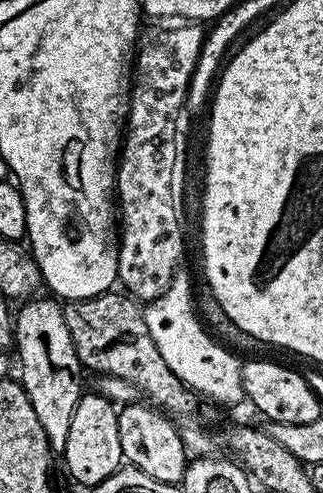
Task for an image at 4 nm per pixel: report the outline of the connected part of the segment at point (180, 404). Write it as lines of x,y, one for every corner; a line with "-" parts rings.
110,291
91,299
70,300
63,307
63,316
73,337
79,363
97,375
119,377
129,381
136,390
149,395
148,400
160,410
174,415
191,415
199,397
187,388
169,369
145,323
142,306
121,291

